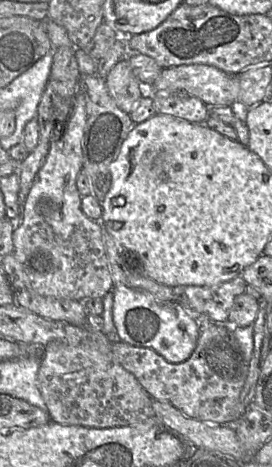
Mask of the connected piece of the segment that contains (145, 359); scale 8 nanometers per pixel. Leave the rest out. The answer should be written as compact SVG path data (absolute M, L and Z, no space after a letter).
M210 319L199 324L197 345L191 356L181 363L170 363L151 348L138 347L123 341L112 342L112 352L119 364L133 374L152 399L166 402L190 418L209 424L233 425L247 411L240 399L241 390L249 371L241 348L229 323L217 323Z

